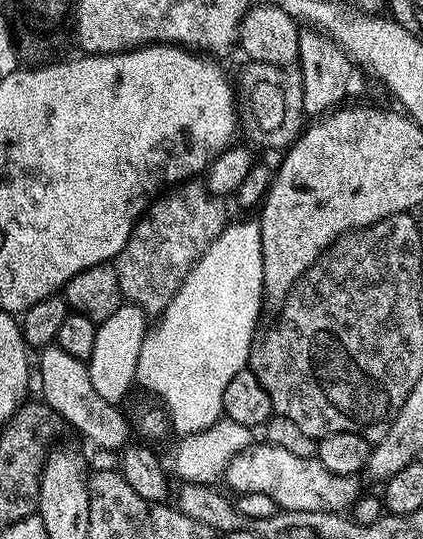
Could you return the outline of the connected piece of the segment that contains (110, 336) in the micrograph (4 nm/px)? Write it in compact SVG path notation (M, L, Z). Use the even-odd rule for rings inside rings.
M127 303L119 306L107 321L98 324L95 348L92 349L86 364L92 387L109 403L121 404L133 390L137 380L136 366L140 357L140 346L147 330L146 312L134 304Z

